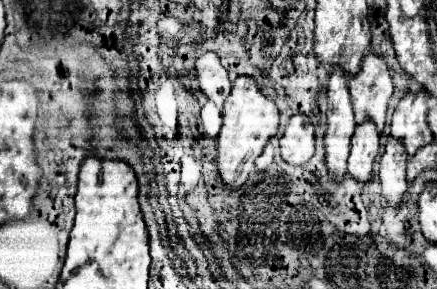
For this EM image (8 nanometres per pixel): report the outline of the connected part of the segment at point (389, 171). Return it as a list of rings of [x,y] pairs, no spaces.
[[[388,138],[384,154],[380,158],[380,184],[382,184],[382,196],[390,206],[396,208],[404,200],[404,194],[408,192],[406,184],[406,150],[402,150],[402,144],[394,138]]]

